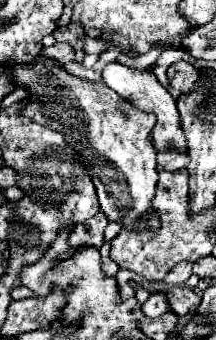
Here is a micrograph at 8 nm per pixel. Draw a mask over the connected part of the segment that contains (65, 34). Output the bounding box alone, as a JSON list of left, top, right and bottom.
[54,23,84,63]

